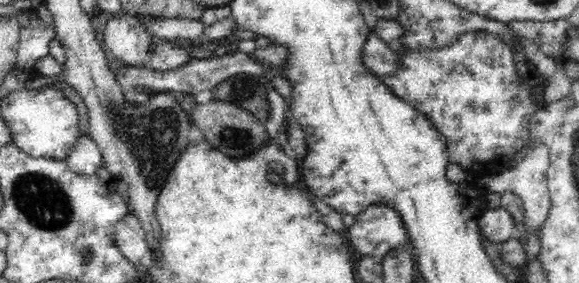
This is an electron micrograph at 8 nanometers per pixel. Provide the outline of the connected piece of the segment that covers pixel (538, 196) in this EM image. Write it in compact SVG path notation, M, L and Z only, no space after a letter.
M538 142L529 151L529 154L525 155L514 167L509 168L509 170L501 169L493 175L480 176L478 180L478 184L491 193L499 193L501 195L505 194L505 192L513 192L521 198L525 210L524 229L529 233L538 232L545 225L551 209L552 201L546 185L546 172L550 163L549 147L549 142Z

